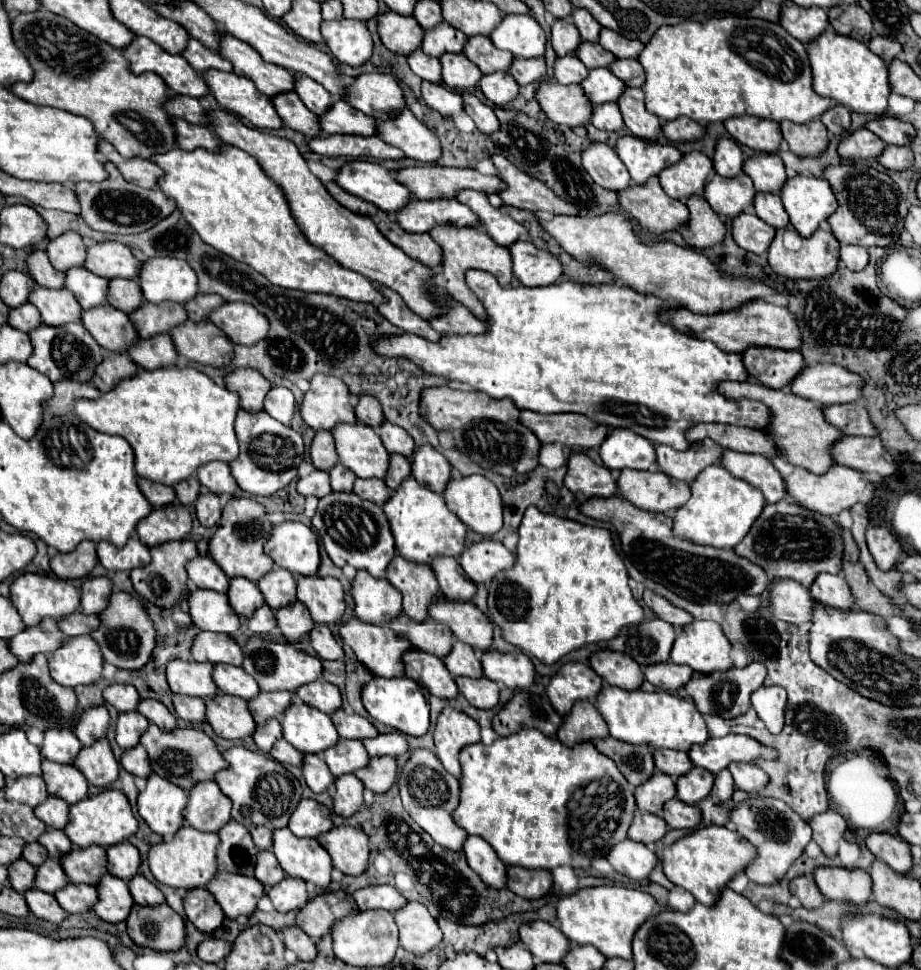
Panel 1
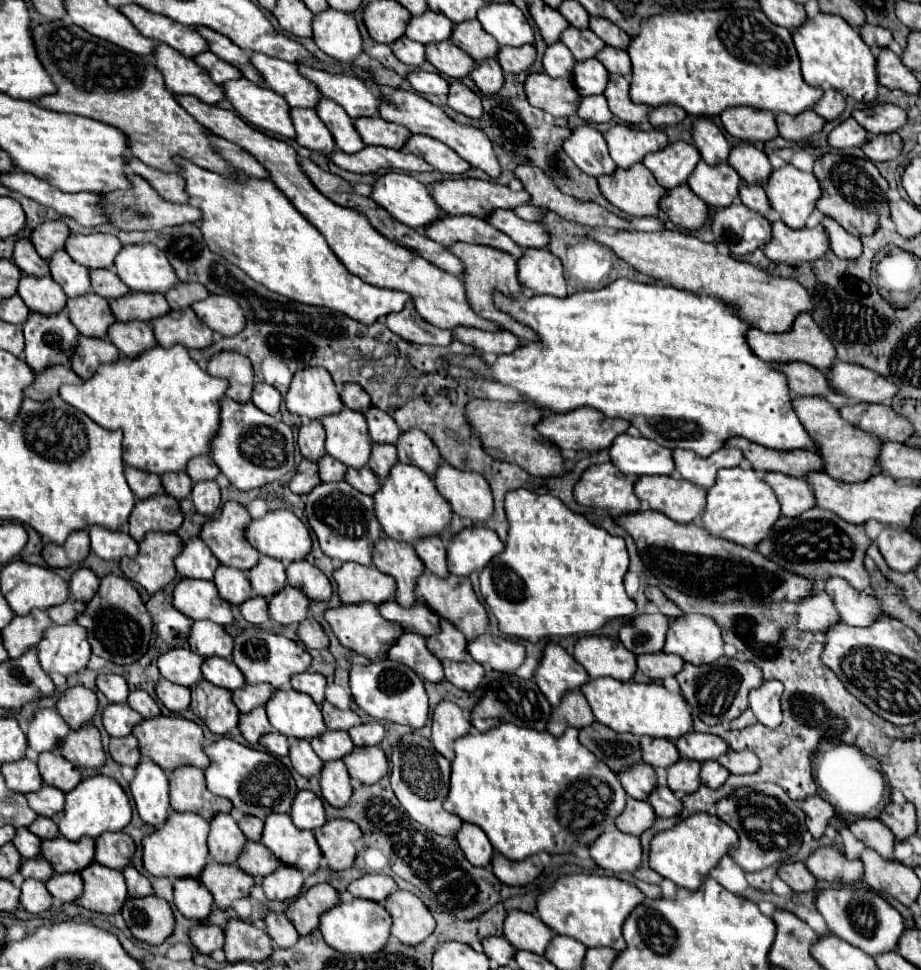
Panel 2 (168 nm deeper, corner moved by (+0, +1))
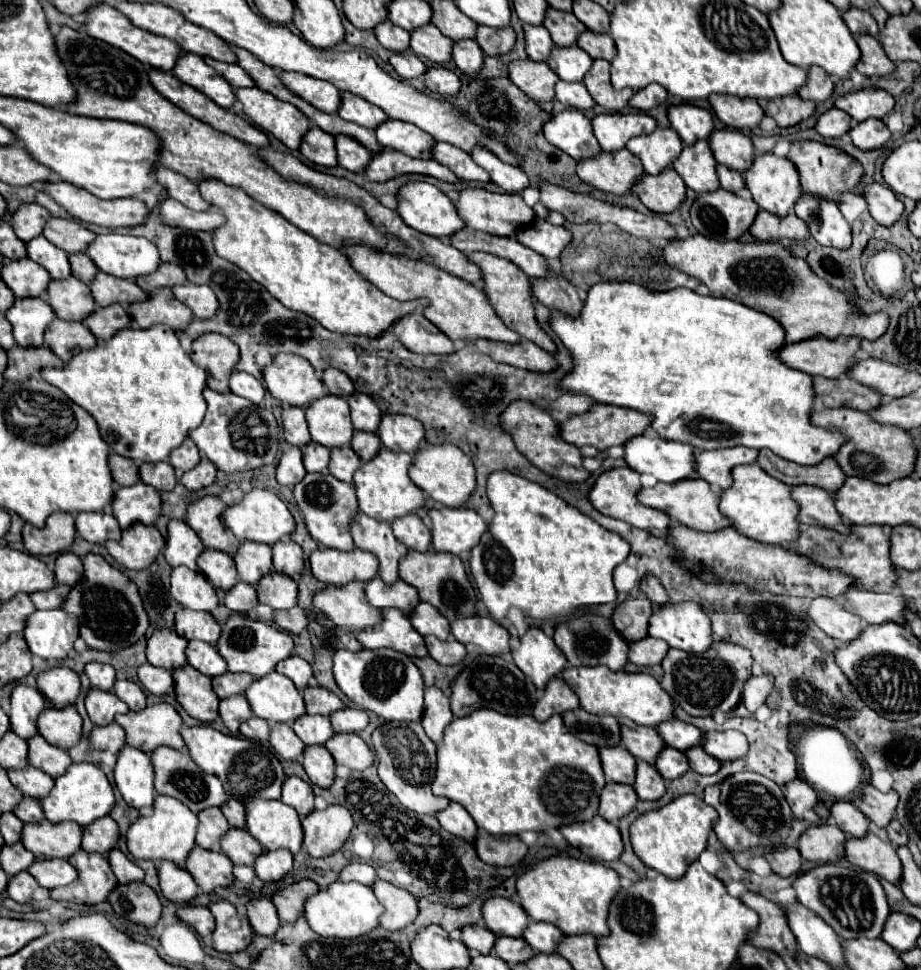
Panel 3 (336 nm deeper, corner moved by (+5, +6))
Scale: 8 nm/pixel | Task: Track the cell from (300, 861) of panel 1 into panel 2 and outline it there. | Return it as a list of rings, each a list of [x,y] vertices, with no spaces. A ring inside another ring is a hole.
[[[274,814],[264,820],[264,832],[260,840],[274,856],[294,868],[314,874],[320,868],[322,852],[310,830],[298,830],[288,814]]]

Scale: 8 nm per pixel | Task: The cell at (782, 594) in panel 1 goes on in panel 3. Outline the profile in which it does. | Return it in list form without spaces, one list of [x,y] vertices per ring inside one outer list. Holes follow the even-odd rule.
[[[817,597],[809,603],[807,613],[817,623],[817,627],[821,627],[827,635],[839,639],[841,643],[855,641],[865,627],[863,619],[847,611],[837,599]]]

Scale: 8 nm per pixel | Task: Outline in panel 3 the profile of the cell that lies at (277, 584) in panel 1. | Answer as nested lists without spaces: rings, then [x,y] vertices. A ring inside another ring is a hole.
[[[243,541],[235,551],[235,565],[237,575],[245,583],[257,583],[261,575],[267,575],[273,569],[271,561],[271,547],[255,541]]]

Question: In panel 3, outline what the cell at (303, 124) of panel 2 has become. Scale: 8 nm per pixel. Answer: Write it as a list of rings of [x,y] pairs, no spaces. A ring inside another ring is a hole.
[[[311,127],[311,131],[305,135],[299,151],[303,153],[303,157],[307,157],[315,165],[323,165],[323,167],[337,165],[337,151],[335,151],[333,135],[325,135],[323,131],[317,131],[315,127]]]

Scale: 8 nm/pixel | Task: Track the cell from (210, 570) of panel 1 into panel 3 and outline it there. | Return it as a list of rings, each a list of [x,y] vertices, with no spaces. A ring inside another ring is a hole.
[[[177,519],[169,521],[163,555],[171,567],[185,565],[189,569],[197,569],[197,557],[201,555],[203,549],[205,547],[201,539],[185,521],[177,521]]]

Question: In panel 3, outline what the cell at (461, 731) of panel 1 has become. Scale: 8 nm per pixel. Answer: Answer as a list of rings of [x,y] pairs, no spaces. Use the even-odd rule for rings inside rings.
[[[425,687],[425,709],[421,715],[421,725],[433,743],[441,743],[445,727],[453,721],[449,699],[439,687]]]

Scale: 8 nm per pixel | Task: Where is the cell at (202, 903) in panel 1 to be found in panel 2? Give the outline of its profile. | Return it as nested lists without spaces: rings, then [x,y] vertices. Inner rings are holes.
[[[174,880],[174,904],[192,920],[206,920],[214,908],[212,894],[200,880]]]

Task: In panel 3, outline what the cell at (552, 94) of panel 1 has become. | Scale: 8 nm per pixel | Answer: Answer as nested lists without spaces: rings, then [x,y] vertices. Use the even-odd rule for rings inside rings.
[[[531,59],[511,61],[509,63],[509,79],[533,101],[553,101],[555,99],[555,83],[559,77],[547,63],[537,63]]]

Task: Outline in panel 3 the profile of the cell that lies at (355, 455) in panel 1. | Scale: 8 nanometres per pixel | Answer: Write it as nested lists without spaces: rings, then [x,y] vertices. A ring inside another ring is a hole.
[[[325,395],[315,399],[305,409],[309,435],[313,441],[325,447],[345,447],[353,437],[353,425],[349,419],[349,405],[337,395]]]

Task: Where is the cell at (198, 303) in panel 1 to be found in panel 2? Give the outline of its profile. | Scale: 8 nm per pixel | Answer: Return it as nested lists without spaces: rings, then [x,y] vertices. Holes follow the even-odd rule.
[[[182,282],[178,288],[172,288],[166,294],[166,300],[168,300],[168,304],[170,304],[172,310],[182,310],[182,308],[190,308],[198,300],[204,300],[206,296],[210,296],[210,292],[206,290],[206,286]]]

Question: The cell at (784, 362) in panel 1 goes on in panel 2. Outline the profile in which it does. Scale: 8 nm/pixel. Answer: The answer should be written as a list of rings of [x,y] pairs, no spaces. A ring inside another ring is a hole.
[[[770,362],[776,372],[782,372],[788,378],[788,388],[798,396],[826,396],[832,392],[828,388],[826,376],[806,364],[806,362]]]

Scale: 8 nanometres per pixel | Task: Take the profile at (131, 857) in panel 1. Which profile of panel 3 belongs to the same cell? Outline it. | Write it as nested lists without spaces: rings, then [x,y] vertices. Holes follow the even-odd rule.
[[[105,815],[97,821],[93,821],[89,827],[83,827],[83,837],[81,837],[81,847],[89,853],[101,853],[107,855],[109,849],[117,845],[119,829],[117,823]]]

